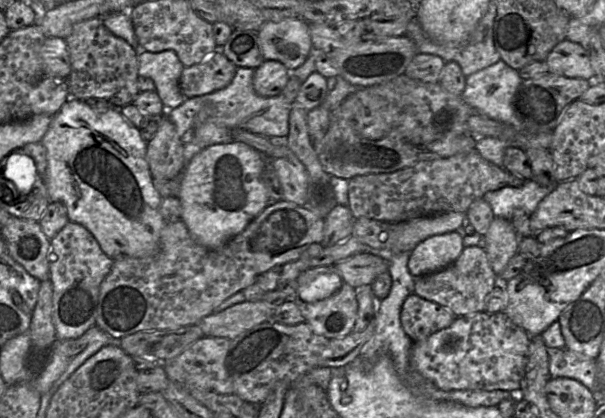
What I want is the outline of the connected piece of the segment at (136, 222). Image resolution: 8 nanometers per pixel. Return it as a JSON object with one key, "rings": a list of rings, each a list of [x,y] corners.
{"rings":[[[69,98],[53,116],[40,143],[47,152],[43,181],[49,199],[62,203],[69,220],[89,230],[105,254],[112,259],[123,256],[147,258],[159,252],[161,231],[167,222],[160,214],[162,197],[153,184],[146,159],[147,142],[118,109],[99,112],[83,100]]]}

